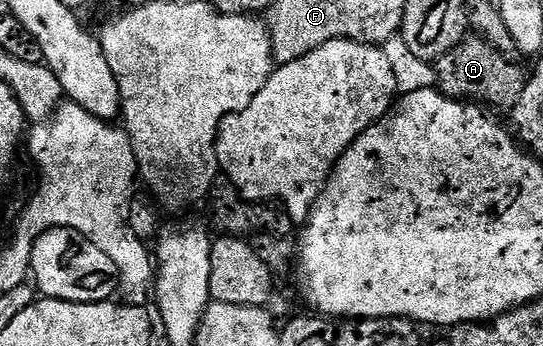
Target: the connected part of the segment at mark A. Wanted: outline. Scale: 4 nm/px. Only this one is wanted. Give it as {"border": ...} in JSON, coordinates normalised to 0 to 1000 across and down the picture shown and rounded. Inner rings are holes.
{"border":[[[860,104],[843,133],[831,139],[801,182],[805,208],[803,257],[825,283],[843,289],[869,286],[873,298],[891,301],[910,321],[943,321],[956,289],[971,234],[969,205],[959,205],[945,182],[939,159],[924,156],[886,104]]]}

